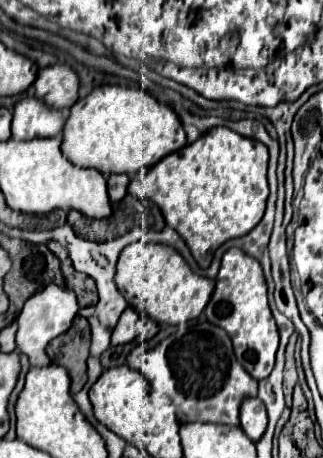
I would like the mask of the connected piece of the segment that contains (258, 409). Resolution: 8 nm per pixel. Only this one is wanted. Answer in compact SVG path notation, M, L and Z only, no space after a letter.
M248 398L240 406L240 426L250 436L250 440L260 440L268 424L264 404L260 404L260 398Z

